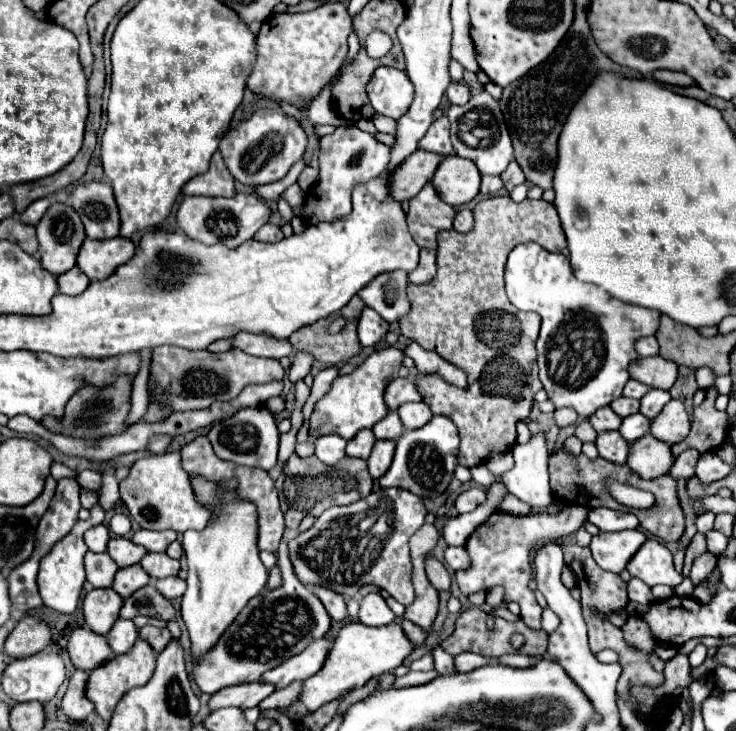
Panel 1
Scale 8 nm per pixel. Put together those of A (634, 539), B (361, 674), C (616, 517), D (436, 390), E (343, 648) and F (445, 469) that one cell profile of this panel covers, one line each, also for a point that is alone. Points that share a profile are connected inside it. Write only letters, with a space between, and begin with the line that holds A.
A
B E
C
D
F

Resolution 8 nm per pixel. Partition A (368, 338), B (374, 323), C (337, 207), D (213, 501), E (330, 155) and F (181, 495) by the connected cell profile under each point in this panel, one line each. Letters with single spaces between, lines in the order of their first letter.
A B
C E
D
F

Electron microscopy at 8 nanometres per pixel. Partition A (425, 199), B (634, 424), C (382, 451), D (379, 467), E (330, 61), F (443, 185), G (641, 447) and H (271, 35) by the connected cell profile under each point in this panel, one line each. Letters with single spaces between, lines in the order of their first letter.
A
B
C D
E H
F
G

